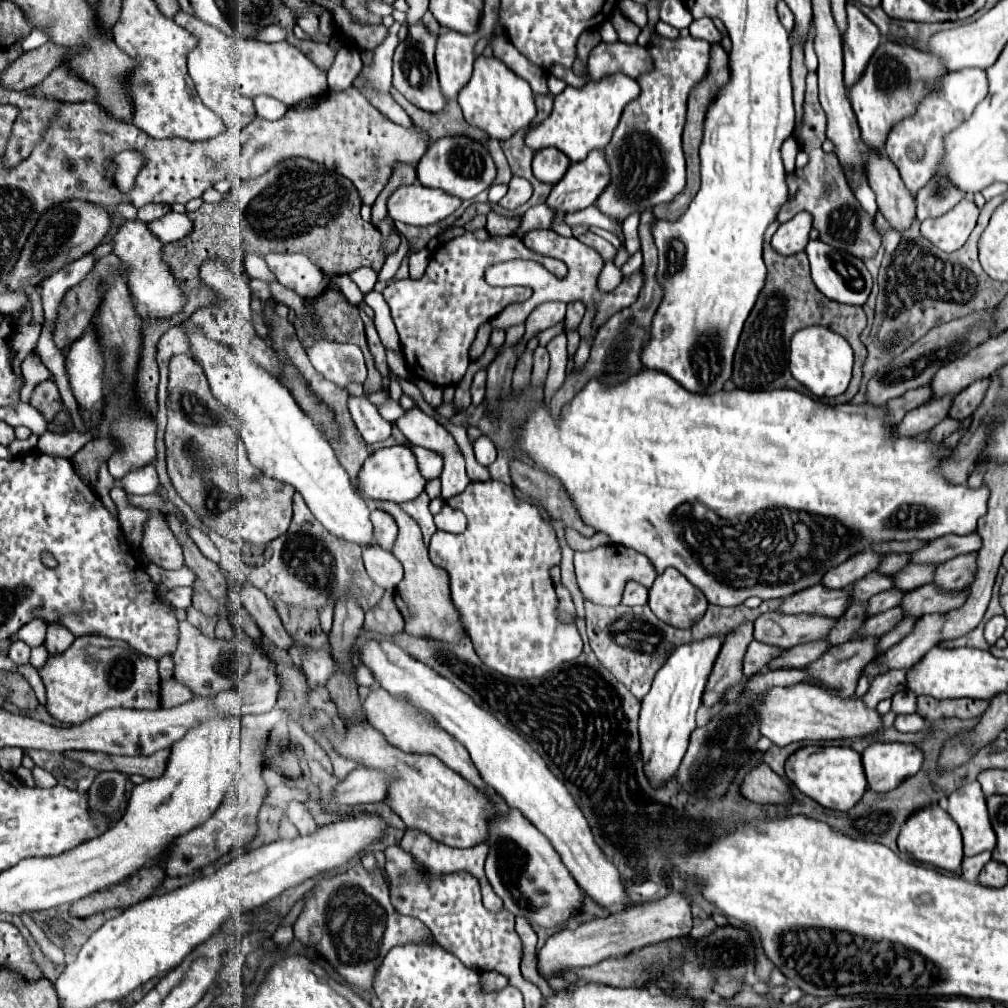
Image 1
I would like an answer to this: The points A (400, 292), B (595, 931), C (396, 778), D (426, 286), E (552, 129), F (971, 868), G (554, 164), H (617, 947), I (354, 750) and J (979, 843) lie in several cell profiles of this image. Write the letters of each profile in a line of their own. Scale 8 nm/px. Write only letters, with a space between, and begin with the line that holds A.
A D
B H
C I
E
F
G
J

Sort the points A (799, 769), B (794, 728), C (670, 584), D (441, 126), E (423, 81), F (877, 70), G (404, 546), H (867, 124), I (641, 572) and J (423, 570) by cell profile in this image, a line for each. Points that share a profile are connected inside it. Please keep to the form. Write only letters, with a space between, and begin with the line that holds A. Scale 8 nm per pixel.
A
B
C
D
E
F H
G J
I

